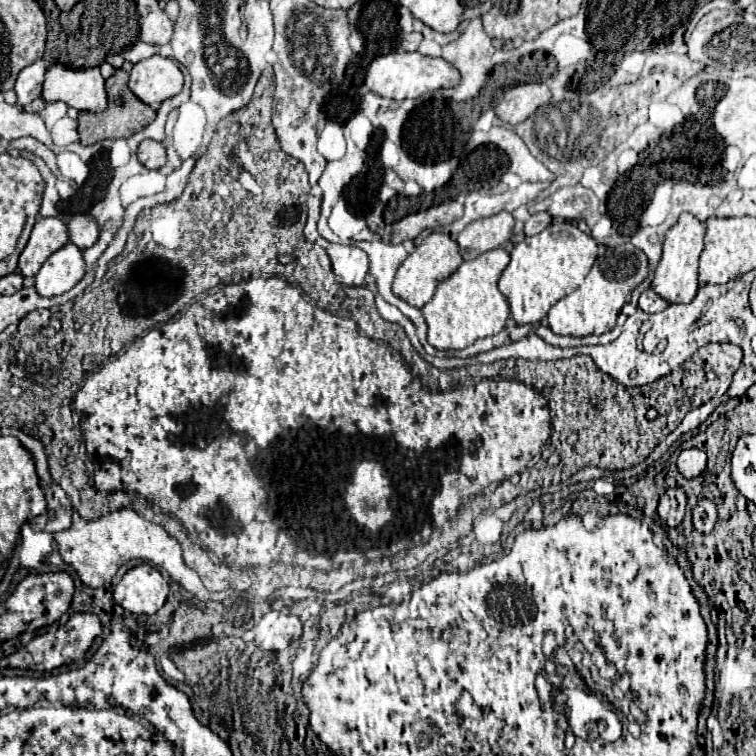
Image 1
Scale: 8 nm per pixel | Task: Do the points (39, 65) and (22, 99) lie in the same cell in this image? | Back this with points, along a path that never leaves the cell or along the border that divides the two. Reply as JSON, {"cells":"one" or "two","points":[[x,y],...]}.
{"cells":"one","points":[[30,82]]}

